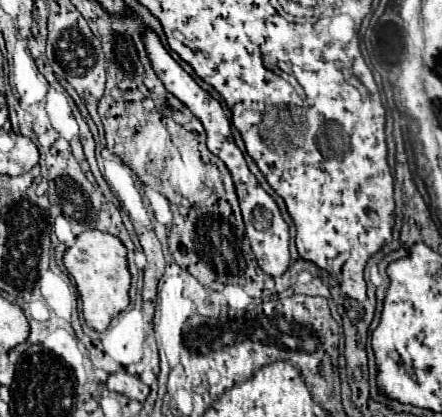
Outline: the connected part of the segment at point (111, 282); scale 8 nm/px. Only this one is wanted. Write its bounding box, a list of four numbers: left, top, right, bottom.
[63,230,131,332]

